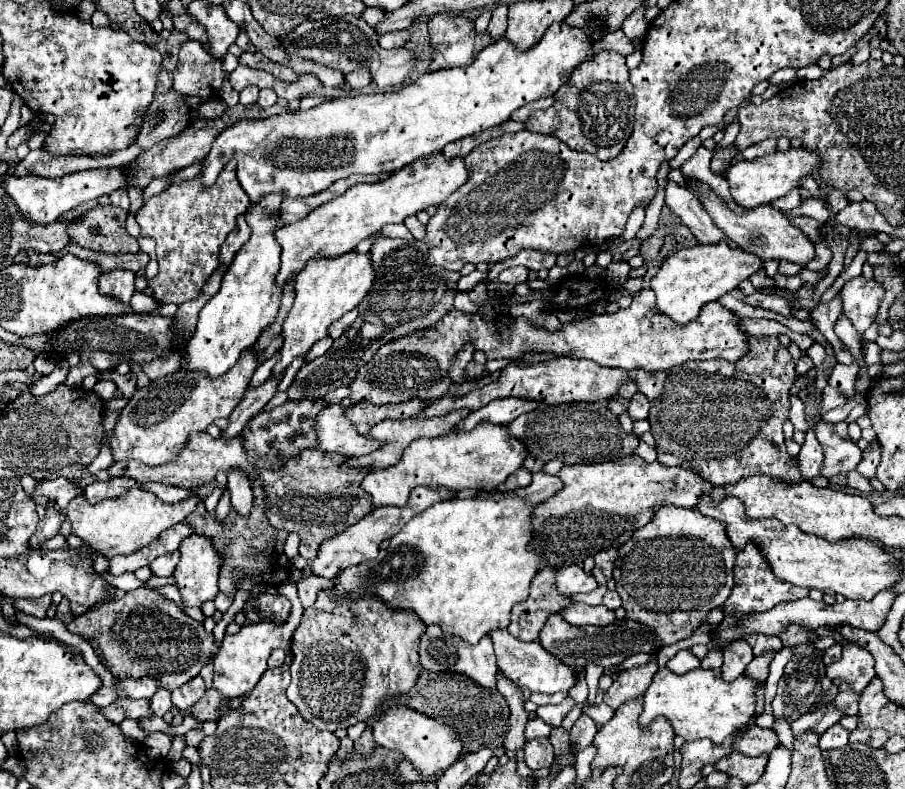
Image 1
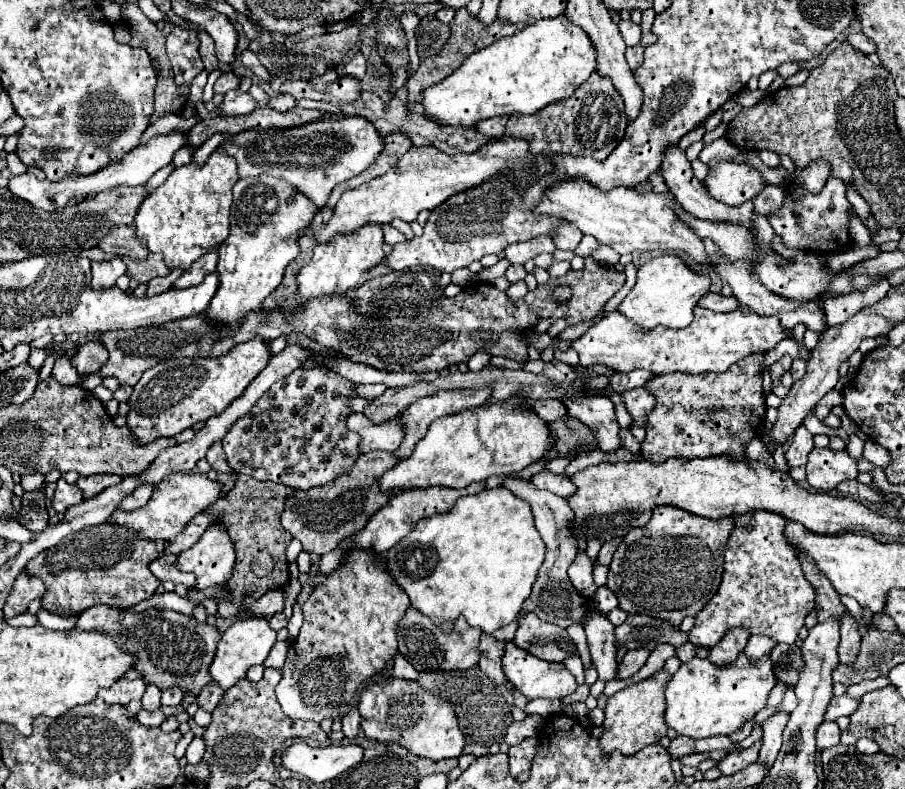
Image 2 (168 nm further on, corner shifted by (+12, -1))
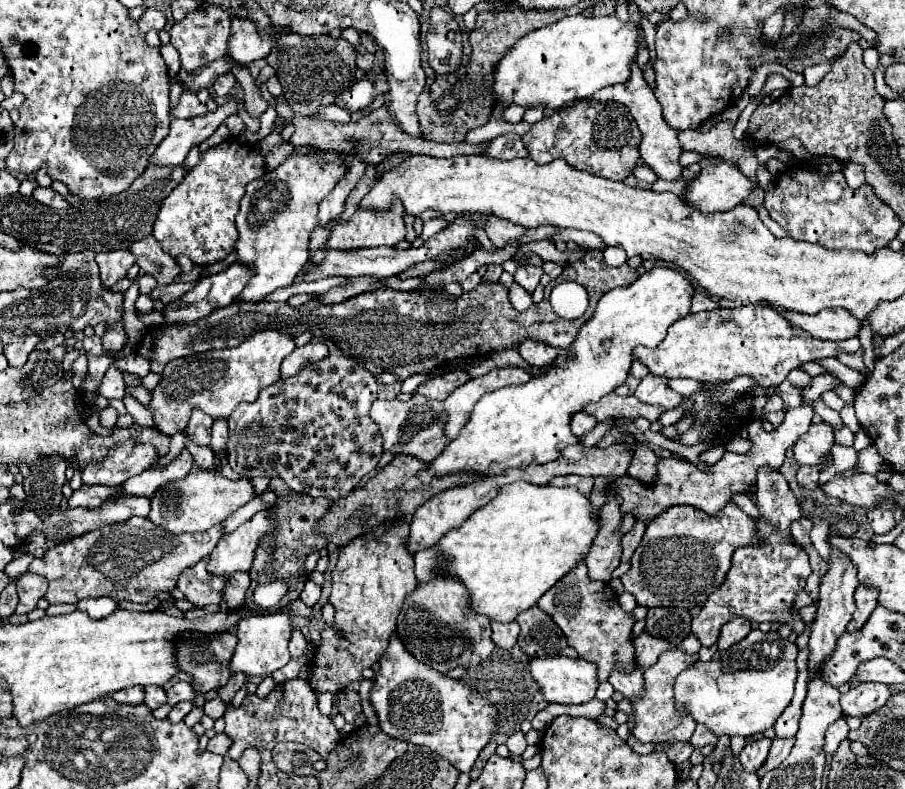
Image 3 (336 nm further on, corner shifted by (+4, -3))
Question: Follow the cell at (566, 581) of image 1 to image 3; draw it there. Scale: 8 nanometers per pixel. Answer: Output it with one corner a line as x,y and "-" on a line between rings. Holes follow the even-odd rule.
609,498
601,512
601,530
595,536
591,550
585,558
587,568
589,568
589,578
599,580
599,582
609,582
611,572
619,566
621,558
621,534
619,534
619,524
621,524
621,512
619,512
619,502
615,498

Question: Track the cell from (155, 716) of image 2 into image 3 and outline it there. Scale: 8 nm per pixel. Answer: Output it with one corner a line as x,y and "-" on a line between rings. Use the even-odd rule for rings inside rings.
179,702
179,704
175,704
175,706
171,708
167,720
169,720
169,722
181,722
181,720
191,712
191,708
193,708
193,702

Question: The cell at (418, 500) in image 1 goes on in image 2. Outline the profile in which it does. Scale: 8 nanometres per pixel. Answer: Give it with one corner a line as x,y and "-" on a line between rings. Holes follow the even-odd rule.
479,482
479,484
471,484
463,490
455,490
455,488
415,488
415,490
407,490
407,492
399,492
397,496
391,498
389,504
385,504
385,508
377,510
377,516
371,516
371,520
367,522
365,530
357,532
355,536
351,536
355,540
355,546
357,548
373,548
375,552
383,554
387,552
389,548
393,548
403,536
407,536
411,532
411,528
415,528
415,524
421,520
421,518
427,518
427,516
433,516
433,514
443,514
443,512
449,512
453,508
453,504
463,498
463,496
469,496
469,494
479,494
481,490
485,488
485,482

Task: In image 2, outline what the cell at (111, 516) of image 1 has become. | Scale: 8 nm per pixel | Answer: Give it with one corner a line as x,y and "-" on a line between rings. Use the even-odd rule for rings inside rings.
197,472
171,474
155,486
153,496
147,502
147,506
139,508
137,512
125,514
125,518
113,518
111,516
111,520
117,524
123,524
127,528
141,530
139,536
147,536
151,540
173,540
179,532
185,530
189,520
193,520
199,512
203,512
215,500
219,500
221,488
223,488
221,482
211,482
205,474
197,474

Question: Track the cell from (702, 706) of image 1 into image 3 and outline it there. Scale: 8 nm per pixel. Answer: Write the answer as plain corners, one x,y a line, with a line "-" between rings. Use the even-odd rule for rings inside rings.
751,630
751,634
739,644
731,646
731,650
721,650
709,662
695,662
695,666
683,670
675,680
675,706
681,714
689,714
697,724
705,726
715,736
751,736
763,732
773,726
793,698
797,678
795,658
797,646
787,638
781,638
779,632

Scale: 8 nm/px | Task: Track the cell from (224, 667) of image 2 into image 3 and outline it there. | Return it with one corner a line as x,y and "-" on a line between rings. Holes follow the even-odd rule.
283,612
275,614
259,614
243,618
237,626
237,648
233,652
233,658
229,662
231,672
241,672
247,676
267,676
279,668
283,668
291,656
289,656
289,638
291,638
291,620

